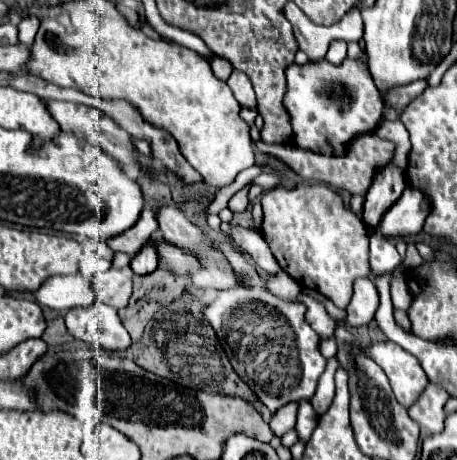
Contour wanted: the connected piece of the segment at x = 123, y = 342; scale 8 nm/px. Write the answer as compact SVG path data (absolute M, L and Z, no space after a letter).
M101 301L87 309L71 309L65 315L67 331L89 345L99 345L105 351L127 351L131 337L121 325L117 311Z

